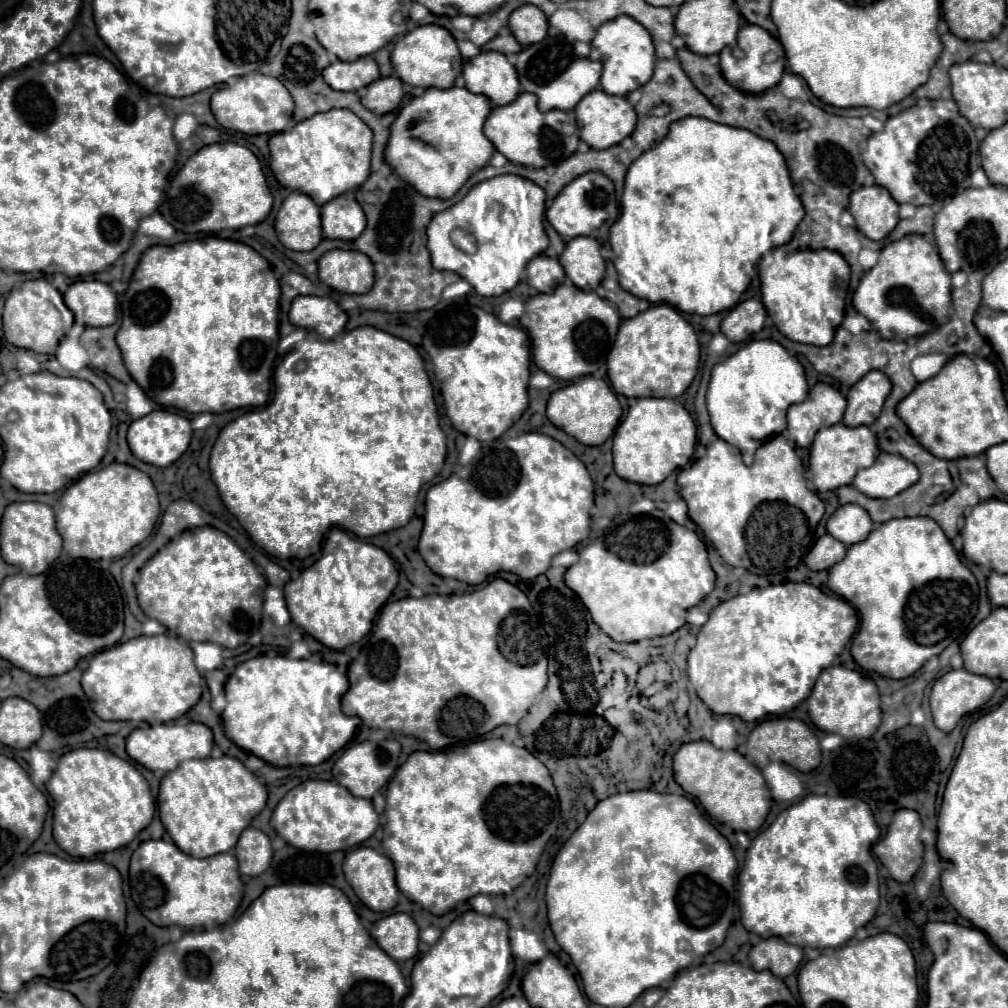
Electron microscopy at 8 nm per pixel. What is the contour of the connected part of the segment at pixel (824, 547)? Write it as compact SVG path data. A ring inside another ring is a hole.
M824 535L816 541L816 545L810 549L810 553L806 555L806 567L810 571L822 571L822 569L830 569L832 565L836 565L838 561L842 561L846 555L846 545L836 541L830 535Z

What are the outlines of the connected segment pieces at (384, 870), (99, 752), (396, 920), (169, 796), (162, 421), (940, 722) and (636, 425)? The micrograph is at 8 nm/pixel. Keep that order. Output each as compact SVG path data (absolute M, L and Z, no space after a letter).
M356 847L344 859L344 875L360 901L372 911L392 911L398 903L392 861L372 847Z
M74 749L62 755L46 791L52 797L54 839L72 857L90 859L128 845L154 815L148 781L132 763L106 749Z
M392 913L378 919L370 935L394 961L412 959L418 953L418 925L406 913Z
M228 755L220 759L190 759L164 775L158 793L158 815L184 853L210 857L236 847L240 833L264 809L266 799L266 787L238 759Z
M164 409L152 411L150 415L132 421L132 425L128 429L128 445L130 445L130 451L134 453L134 457L138 457L144 463L156 465L156 467L168 467L174 461L178 461L182 457L182 453L188 449L190 437L192 437L190 421L178 413L170 413Z
M966 669L948 671L940 679L936 679L936 683L930 691L930 709L932 709L932 717L934 717L936 727L950 733L956 727L956 723L960 721L960 717L966 713L972 713L980 705L984 705L994 695L994 689L996 689L996 685L988 677L968 673Z
M638 399L630 407L628 415L622 419L614 433L614 471L618 477L640 483L640 485L658 485L672 471L688 465L696 445L696 423L690 413L676 403L674 399Z

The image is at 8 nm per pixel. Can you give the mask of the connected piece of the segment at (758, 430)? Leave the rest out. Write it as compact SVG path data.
M750 341L738 353L714 365L708 383L706 403L714 433L740 449L746 465L752 465L754 443L766 441L786 429L786 411L790 405L804 401L808 395L808 381L804 367L796 357L776 341Z

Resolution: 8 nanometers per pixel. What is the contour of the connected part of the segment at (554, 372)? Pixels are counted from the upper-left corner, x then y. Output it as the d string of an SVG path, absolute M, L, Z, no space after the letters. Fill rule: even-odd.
M566 281L554 293L530 297L520 323L532 339L534 363L548 375L570 381L592 375L604 365L620 327L620 313L608 299L598 297L594 291L582 291Z

